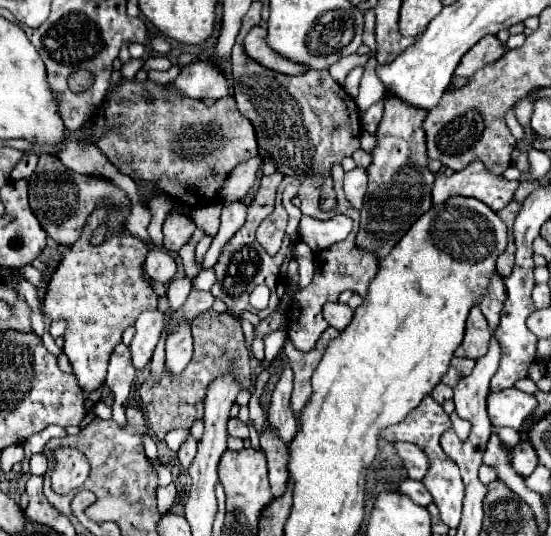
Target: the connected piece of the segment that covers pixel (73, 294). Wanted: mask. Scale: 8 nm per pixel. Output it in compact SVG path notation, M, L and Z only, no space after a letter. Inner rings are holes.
M98 208L86 220L80 240L62 254L42 300L42 310L48 322L66 322L66 342L62 350L76 372L80 388L86 392L104 384L112 348L120 342L124 328L134 324L142 312L158 306L158 296L142 268L150 250L144 240L132 234L112 234L102 246L92 246L88 242L92 232L106 218L106 212L108 210Z

